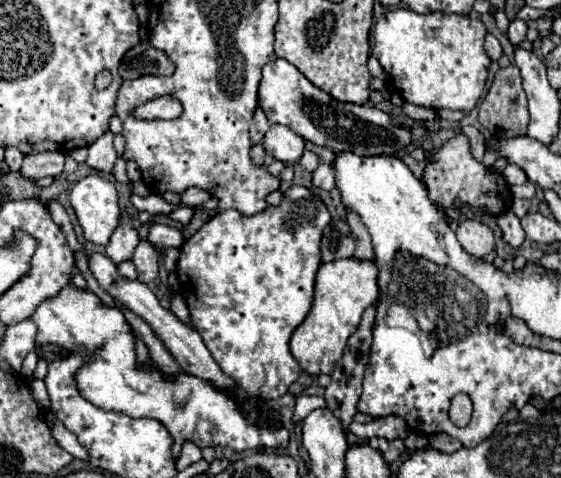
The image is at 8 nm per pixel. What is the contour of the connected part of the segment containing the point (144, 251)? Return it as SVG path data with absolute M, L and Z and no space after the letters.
M142 240L138 244L132 262L136 264L136 270L138 270L138 282L150 284L158 276L158 256L150 242Z

